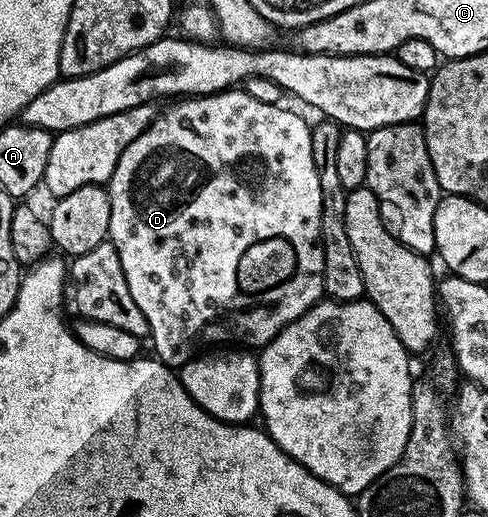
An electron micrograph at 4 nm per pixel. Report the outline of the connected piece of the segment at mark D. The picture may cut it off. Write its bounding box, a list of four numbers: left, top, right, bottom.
[107,89,325,369]

